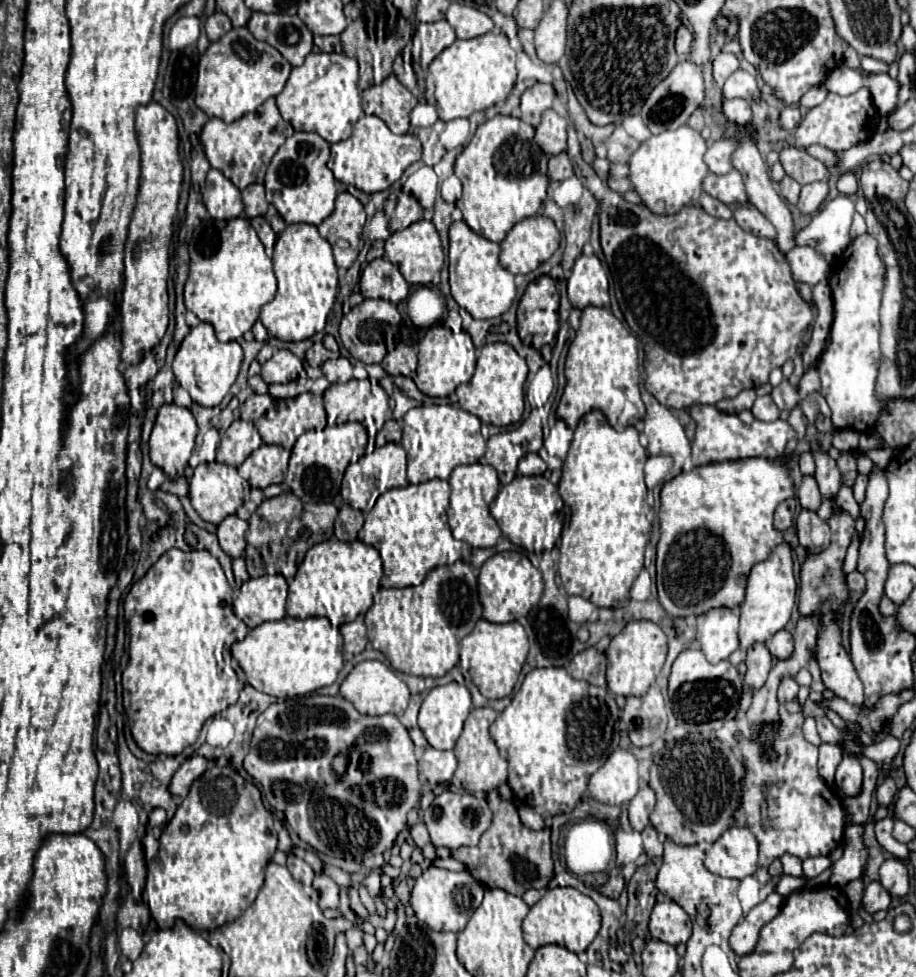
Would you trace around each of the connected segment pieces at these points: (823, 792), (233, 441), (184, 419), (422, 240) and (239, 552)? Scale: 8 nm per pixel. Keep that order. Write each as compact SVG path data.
M798 700L786 702L780 706L780 726L778 728L764 728L762 736L764 740L774 740L774 750L778 752L776 760L764 760L760 746L754 740L748 740L746 736L738 736L740 752L746 762L746 778L742 784L742 804L736 810L736 826L748 828L758 844L760 844L760 856L758 856L758 866L768 868L776 858L782 854L792 854L800 860L806 860L810 856L828 856L834 848L838 848L844 840L844 828L846 828L846 812L844 806L838 798L838 794L826 786L826 782L820 778L816 762L818 762L818 748L806 742L802 736L802 722L804 716L800 712Z
M236 420L222 436L220 446L216 450L216 460L220 460L222 464L240 466L248 458L248 454L252 454L260 446L262 446L262 438L254 428L254 424Z
M164 404L156 416L154 430L150 434L150 460L152 460L152 464L158 468L164 468L164 472L170 480L178 480L180 476L184 476L190 454L194 450L196 434L198 434L198 426L196 426L196 420L188 408L182 408L176 404Z
M418 220L416 224L410 224L408 228L394 232L386 240L386 258L396 264L410 284L424 284L424 286L438 286L440 282L440 268L444 264L444 252L438 238L438 232L432 222Z
M228 516L220 522L216 536L220 540L222 550L228 556L232 556L232 558L244 556L244 548L246 548L244 534L246 534L246 530L248 530L248 522L240 520L238 516Z

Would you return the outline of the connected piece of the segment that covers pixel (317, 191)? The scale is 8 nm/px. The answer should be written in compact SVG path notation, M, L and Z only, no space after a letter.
M294 132L278 148L276 156L272 158L266 170L264 186L266 186L266 200L276 206L286 224L308 222L318 226L332 214L338 190L334 174L326 166L328 158L330 158L330 144L314 132Z

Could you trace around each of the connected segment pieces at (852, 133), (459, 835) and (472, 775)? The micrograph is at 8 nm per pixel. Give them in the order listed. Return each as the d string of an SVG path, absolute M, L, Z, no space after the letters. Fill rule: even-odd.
M860 88L858 92L842 98L836 96L834 92L828 92L826 100L814 108L808 110L808 114L800 120L796 134L794 134L794 144L796 148L808 148L812 144L820 144L832 150L848 150L854 144L860 144L868 140L874 134L876 128L876 108L872 104L872 96L868 88Z
M444 790L440 796L434 798L434 802L424 810L422 814L424 824L430 832L434 846L446 846L450 850L456 850L460 846L476 846L480 836L488 830L492 822L492 812L486 804L486 800L476 796L462 796L450 790Z
M474 708L470 712L470 716L466 718L464 732L460 734L460 738L456 740L456 746L454 746L456 758L458 758L458 768L456 768L454 778L452 778L454 786L458 780L458 784L468 792L490 792L506 782L508 764L498 754L498 746L494 744L494 740L488 734L492 718L496 718L496 716L498 716L498 712L494 712L492 708Z

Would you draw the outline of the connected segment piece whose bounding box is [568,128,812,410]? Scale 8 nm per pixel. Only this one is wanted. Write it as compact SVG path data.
M570 128L568 130L568 156L572 160L574 172L576 176L582 180L582 184L596 196L598 204L600 204L600 240L602 240L602 250L606 256L606 264L610 268L610 274L614 278L614 290L616 290L616 300L620 304L620 310L626 318L626 324L630 326L630 330L638 336L638 340L644 346L646 352L646 360L644 360L644 368L646 368L646 380L644 386L650 394L656 396L656 400L668 408L682 408L688 410L694 404L710 404L714 406L716 402L720 402L722 398L734 398L738 396L742 390L746 388L760 388L762 384L768 382L768 376L774 368L780 368L786 360L794 358L798 352L798 344L802 342L810 322L812 322L812 308L810 304L798 294L796 290L796 282L792 278L790 272L790 264L786 262L786 256L778 250L774 240L768 238L758 238L754 234L744 232L734 218L730 220L720 220L714 216L708 216L700 206L684 206L678 214L672 216L656 216L652 214L644 204L630 204L626 202L620 194L616 194L614 190L610 190L594 172L594 168L590 164L586 164L580 156L580 144L576 138L576 130Z

